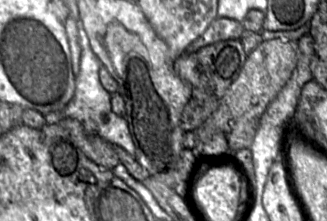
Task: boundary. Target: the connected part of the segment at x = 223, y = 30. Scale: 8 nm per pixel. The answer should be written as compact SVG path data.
M217 16L206 30L191 42L185 49L185 54L222 40L240 39L244 32L243 23L235 19Z

